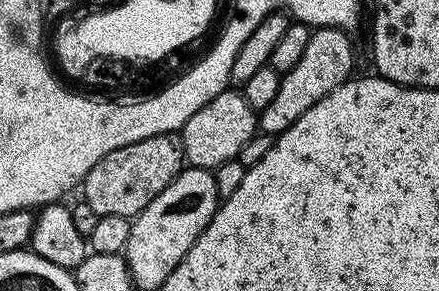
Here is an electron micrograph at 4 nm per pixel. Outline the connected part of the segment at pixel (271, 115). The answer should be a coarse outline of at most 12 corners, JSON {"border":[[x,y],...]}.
{"border":[[313,29],[259,129],[287,131],[323,95],[350,80],[353,41]]}

